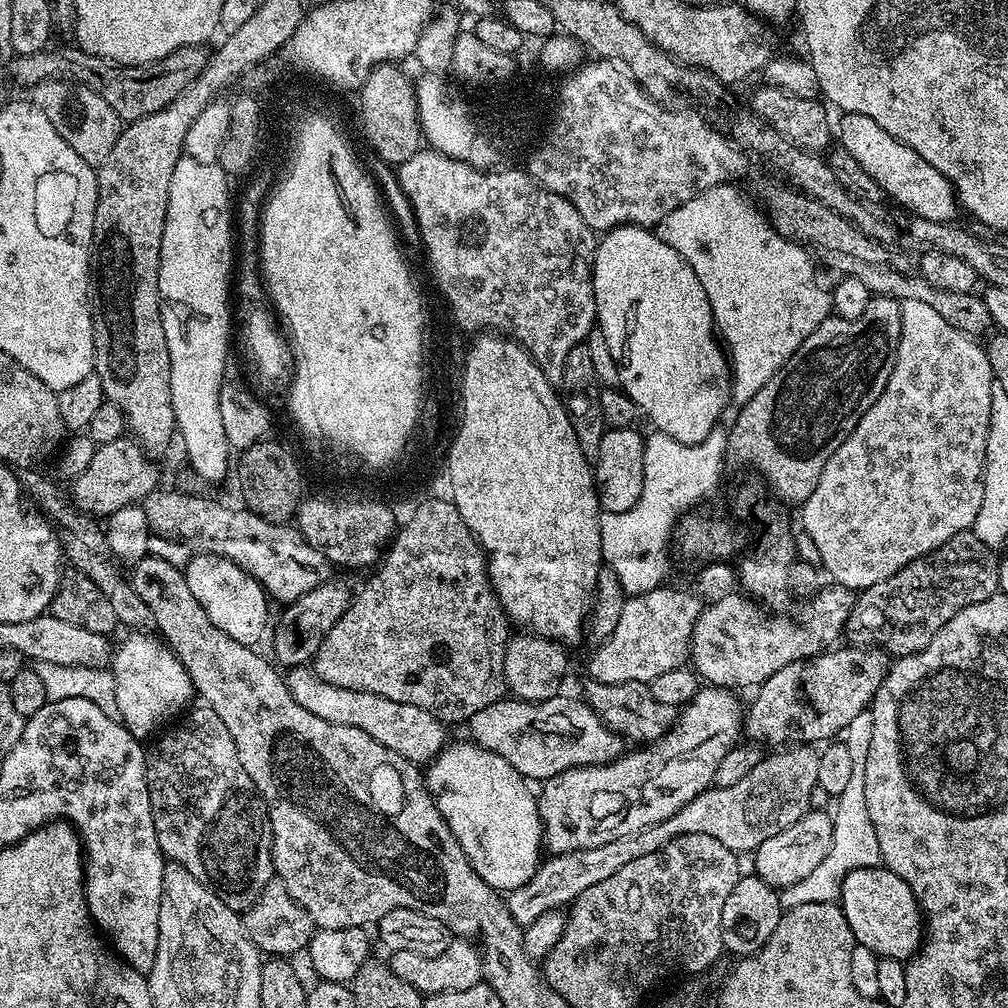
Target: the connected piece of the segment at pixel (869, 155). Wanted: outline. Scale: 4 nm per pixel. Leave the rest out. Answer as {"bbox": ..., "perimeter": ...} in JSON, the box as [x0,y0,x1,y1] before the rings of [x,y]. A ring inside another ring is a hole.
{"bbox":[839,112,958,222],"perimeter":[[[853,112],[839,118],[839,147],[847,151],[852,159],[874,178],[885,197],[893,196],[904,207],[901,209],[922,218],[948,222],[955,217],[952,215],[958,212],[956,189],[945,176],[934,170],[934,166],[930,166],[930,162],[926,162],[926,158],[914,154],[914,150],[898,142],[898,138],[886,134],[886,130],[882,130],[882,126],[875,124],[871,118]]]}

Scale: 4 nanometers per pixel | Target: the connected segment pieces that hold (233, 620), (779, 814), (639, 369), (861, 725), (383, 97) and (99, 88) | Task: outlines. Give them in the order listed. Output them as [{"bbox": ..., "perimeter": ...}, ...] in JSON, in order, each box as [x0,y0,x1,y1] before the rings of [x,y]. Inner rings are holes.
[{"bbox":[183,554,270,646],"perimeter":[[[196,554],[189,559],[183,574],[194,598],[198,598],[202,610],[210,614],[210,622],[214,622],[218,630],[230,634],[234,642],[242,642],[249,646],[259,645],[258,642],[263,636],[265,639],[270,628],[270,620],[268,624],[270,597],[264,587],[245,568],[239,568],[234,561],[221,556]]]},{"bbox":[506,746,820,926],"perimeter":[[[812,746],[800,747],[804,748],[785,747],[783,750],[773,751],[776,752],[773,756],[765,755],[758,762],[758,766],[754,766],[754,770],[750,770],[750,774],[746,774],[746,778],[734,782],[734,786],[726,786],[725,788],[713,786],[708,791],[698,794],[698,798],[694,798],[694,802],[686,802],[686,806],[682,806],[682,810],[678,810],[678,814],[670,814],[670,818],[649,828],[644,828],[641,832],[635,832],[626,838],[618,838],[614,842],[606,842],[606,846],[594,846],[590,850],[574,850],[557,856],[549,855],[536,869],[530,882],[507,893],[506,903],[510,914],[517,924],[526,926],[530,922],[534,922],[534,918],[538,918],[538,914],[546,914],[546,910],[563,909],[578,899],[582,890],[590,890],[590,886],[595,886],[596,883],[610,878],[610,874],[614,874],[614,870],[622,870],[622,866],[626,866],[626,862],[634,862],[634,858],[643,858],[646,854],[654,854],[654,850],[666,846],[666,842],[670,842],[682,834],[710,834],[710,838],[718,838],[718,842],[722,842],[722,846],[726,846],[732,852],[737,854],[755,853],[756,848],[762,846],[762,842],[766,842],[766,838],[774,838],[774,834],[782,834],[782,830],[786,830],[786,826],[794,826],[794,822],[798,822],[798,818],[805,816],[813,807],[812,795],[817,795],[818,792],[820,752],[817,749],[812,749],[815,748]]]},{"bbox":[592,224,732,444],"perimeter":[[[624,224],[621,228],[613,228],[610,232],[605,232],[599,237],[596,246],[596,257],[592,263],[592,281],[594,282],[594,302],[596,303],[596,324],[602,330],[602,334],[606,334],[606,346],[610,346],[610,354],[614,354],[614,362],[616,363],[616,369],[618,370],[618,378],[620,379],[619,387],[623,388],[625,394],[636,403],[637,409],[641,413],[644,412],[648,415],[648,420],[655,431],[661,432],[664,435],[669,435],[670,438],[684,444],[696,444],[702,443],[711,431],[714,431],[718,426],[718,419],[724,412],[724,407],[729,407],[730,393],[732,390],[732,382],[730,379],[730,365],[728,363],[728,357],[725,349],[722,347],[721,341],[718,339],[718,333],[716,331],[716,323],[712,321],[712,311],[710,310],[710,302],[706,298],[706,290],[702,290],[702,282],[698,282],[698,274],[694,274],[694,270],[690,270],[688,263],[682,258],[682,254],[678,254],[678,250],[674,250],[671,246],[666,246],[666,242],[662,242],[662,238],[656,235],[655,231],[650,228],[638,228],[635,224]]]},{"bbox":[779,711,881,910],"perimeter":[[[871,711],[858,714],[858,718],[854,718],[854,722],[850,722],[850,726],[845,728],[842,733],[842,742],[846,746],[846,751],[850,754],[850,759],[854,765],[852,774],[848,779],[846,790],[842,790],[842,794],[835,801],[836,809],[831,809],[832,817],[832,841],[830,842],[830,850],[826,854],[826,858],[822,858],[822,862],[818,862],[818,866],[806,878],[802,878],[802,882],[794,882],[794,886],[779,889],[781,909],[787,910],[794,906],[806,906],[806,902],[836,902],[840,898],[840,887],[846,878],[846,874],[850,874],[854,870],[862,870],[863,868],[874,868],[881,863],[880,851],[878,850],[878,838],[874,834],[874,826],[870,822],[870,810],[866,810],[866,798],[864,797],[864,779],[866,778],[866,754],[870,754],[870,737],[874,731],[874,718]]]},{"bbox":[359,63,422,166],"perimeter":[[[390,63],[380,64],[373,70],[364,91],[364,119],[359,122],[367,128],[372,143],[376,145],[375,155],[384,159],[383,163],[388,166],[398,166],[406,162],[406,158],[422,148],[416,90],[413,81],[408,81],[407,74],[400,68],[403,67]]]},{"bbox":[10,44,210,123],"perimeter":[[[66,44],[59,47],[44,49],[38,54],[14,56],[10,62],[11,81],[14,80],[25,88],[57,79],[86,85],[100,98],[105,99],[121,121],[127,123],[157,113],[174,101],[178,94],[182,94],[190,86],[190,82],[198,78],[208,64],[210,55],[203,45],[188,45],[171,51],[166,58],[158,59],[154,63],[113,65],[111,61],[92,55],[79,46]]]}]

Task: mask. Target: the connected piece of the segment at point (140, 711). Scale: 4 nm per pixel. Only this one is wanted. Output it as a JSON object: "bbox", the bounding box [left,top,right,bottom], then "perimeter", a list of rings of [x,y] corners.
{"bbox":[110,630,194,738],"perimeter":[[[136,630],[128,634],[124,640],[124,645],[121,648],[119,645],[111,657],[110,671],[114,678],[114,698],[118,698],[118,719],[134,737],[145,738],[144,736],[150,735],[151,732],[157,731],[156,733],[159,733],[169,723],[167,720],[171,716],[177,715],[176,717],[179,717],[193,703],[191,700],[192,696],[194,700],[194,689],[190,674],[163,639],[157,638],[147,631]]]}

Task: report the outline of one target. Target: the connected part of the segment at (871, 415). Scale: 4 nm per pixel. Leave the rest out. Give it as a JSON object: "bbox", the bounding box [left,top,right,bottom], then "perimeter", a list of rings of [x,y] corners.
{"bbox":[799,301,994,590],"perimeter":[[[900,301],[900,337],[896,347],[896,361],[894,370],[886,382],[886,390],[878,394],[878,402],[866,410],[866,414],[860,416],[858,426],[834,450],[830,462],[826,462],[826,470],[818,478],[818,486],[814,486],[814,494],[806,498],[806,502],[799,509],[799,523],[810,534],[814,546],[818,546],[820,563],[823,571],[832,575],[831,579],[843,588],[863,590],[898,574],[910,562],[930,554],[938,546],[942,546],[950,538],[954,538],[959,532],[967,532],[972,527],[974,518],[978,518],[978,510],[982,510],[982,490],[984,489],[984,459],[986,458],[986,438],[992,425],[990,418],[990,406],[992,405],[992,390],[994,381],[992,367],[983,347],[973,337],[966,336],[954,330],[934,306],[926,306],[926,302]]]}

